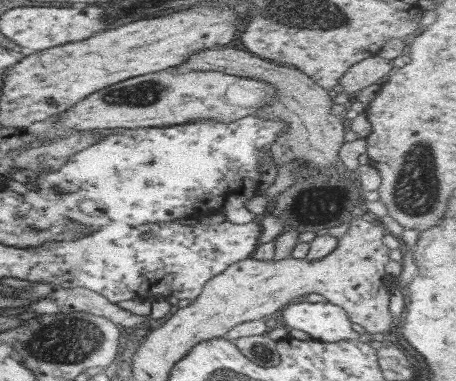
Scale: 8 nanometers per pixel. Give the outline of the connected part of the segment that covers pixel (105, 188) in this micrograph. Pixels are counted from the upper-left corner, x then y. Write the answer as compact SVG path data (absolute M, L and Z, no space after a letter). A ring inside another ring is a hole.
M257 115L244 116L228 124L197 121L162 129L122 129L122 132L107 135L98 143L75 153L54 170L42 168L37 174L36 191L22 194L23 205L16 215L30 215L38 221L37 216L43 214L42 222L45 224L54 224L64 218L76 219L90 227L90 232L114 232L120 240L120 246L126 246L122 228L174 221L178 217L222 213L224 220L232 224L246 224L256 215L245 208L245 202L256 192L258 152L261 149L268 152L272 142L283 130L285 125L278 120L261 120Z

